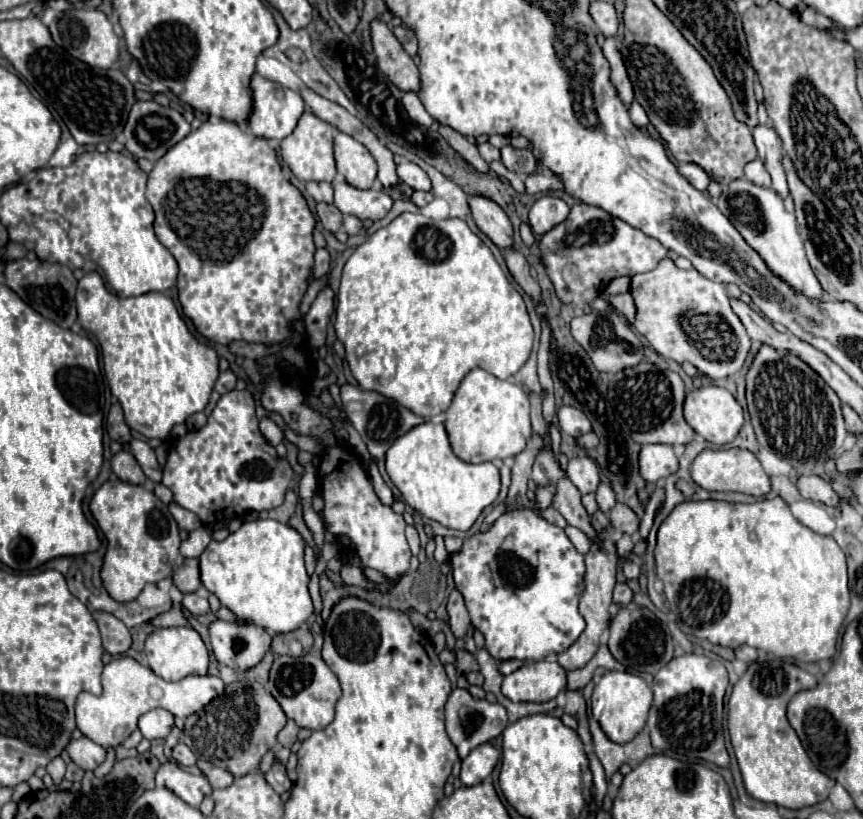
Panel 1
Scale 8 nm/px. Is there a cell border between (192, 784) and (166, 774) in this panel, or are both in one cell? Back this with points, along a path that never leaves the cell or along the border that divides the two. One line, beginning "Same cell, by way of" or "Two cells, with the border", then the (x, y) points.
Same cell, by way of (179, 778)

